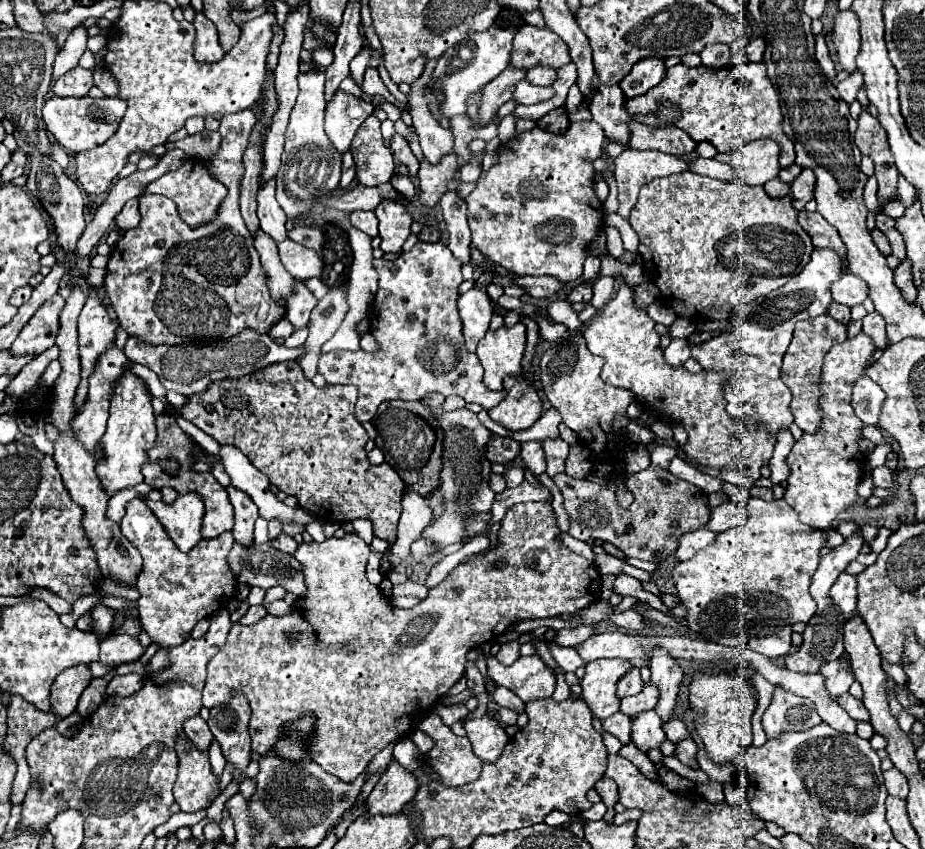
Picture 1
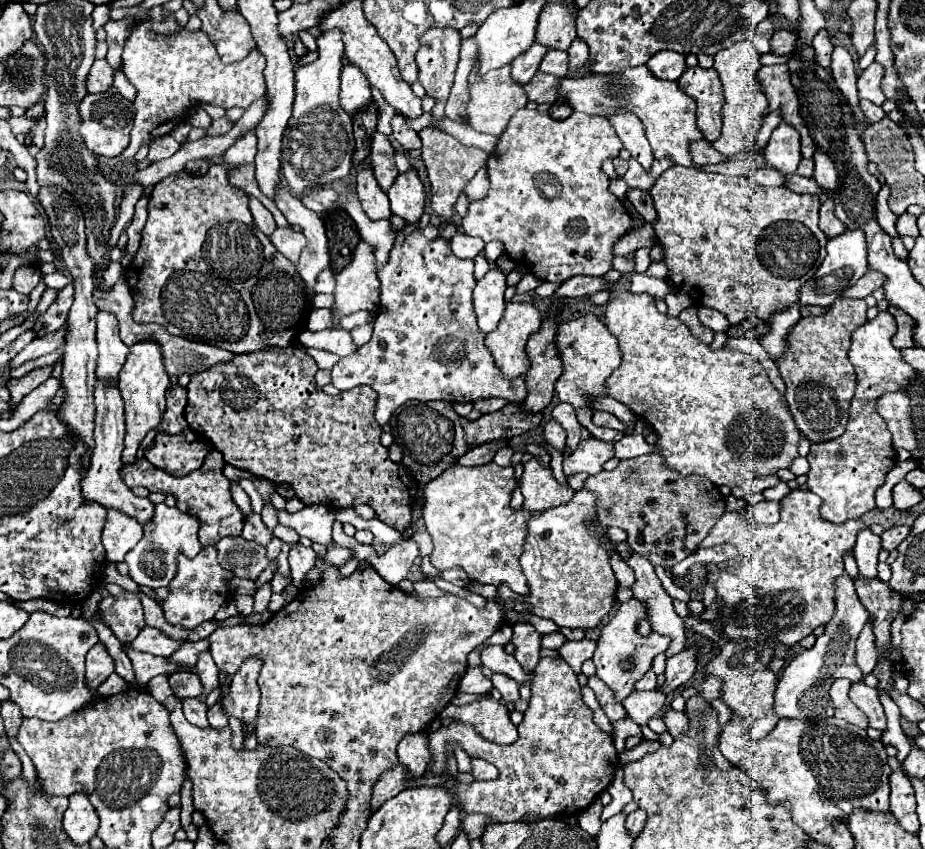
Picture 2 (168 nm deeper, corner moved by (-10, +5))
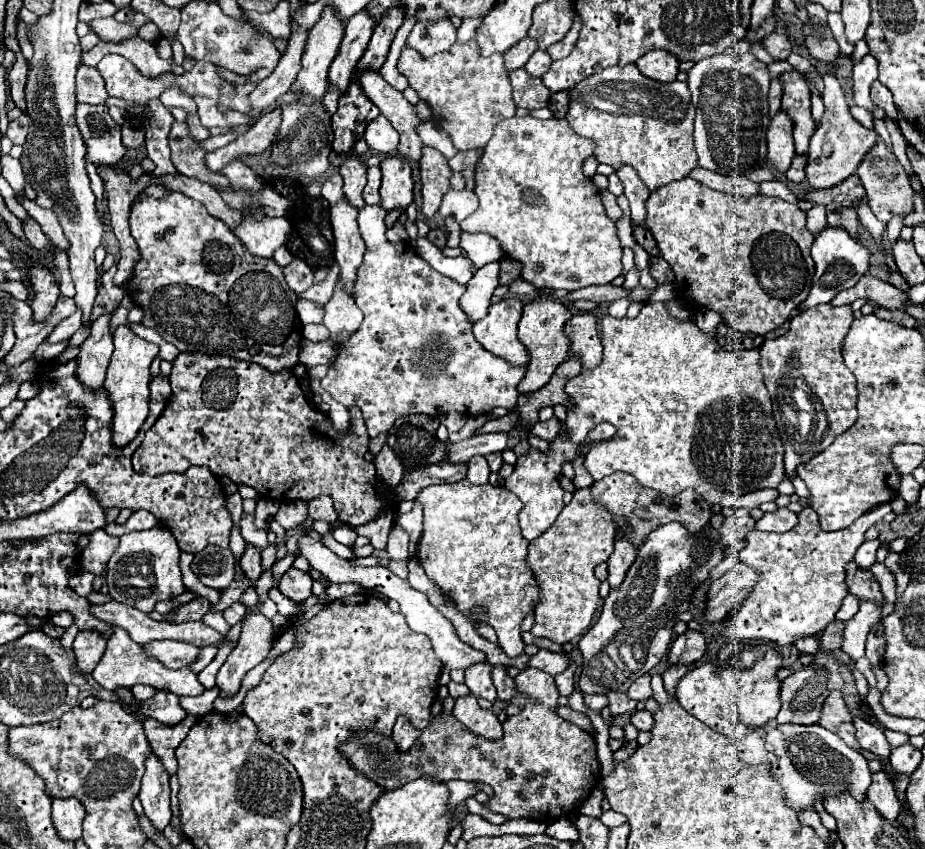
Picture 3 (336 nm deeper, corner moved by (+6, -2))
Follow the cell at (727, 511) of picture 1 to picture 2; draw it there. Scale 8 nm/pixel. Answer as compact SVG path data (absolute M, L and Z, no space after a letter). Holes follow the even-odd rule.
M762 501L758 505L748 507L748 511L756 517L758 523L776 523L780 521L780 503L772 503L772 501Z

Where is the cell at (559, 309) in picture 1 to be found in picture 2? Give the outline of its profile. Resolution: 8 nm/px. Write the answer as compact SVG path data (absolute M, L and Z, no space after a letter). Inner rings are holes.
M615 256L612 261L612 268L621 272L622 274L630 273L635 270L635 260L627 259L625 257Z

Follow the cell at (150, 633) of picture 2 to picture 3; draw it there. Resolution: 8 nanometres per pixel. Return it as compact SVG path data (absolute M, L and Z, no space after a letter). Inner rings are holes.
M154 640L142 646L146 656L152 656L154 660L162 662L168 668L184 668L188 666L196 656L198 650L192 644L184 644L184 642L170 642L170 640Z

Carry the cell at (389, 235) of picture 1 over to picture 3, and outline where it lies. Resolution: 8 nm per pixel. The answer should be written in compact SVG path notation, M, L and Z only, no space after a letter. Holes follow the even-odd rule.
M386 158L380 164L382 168L382 186L380 186L380 206L386 212L402 208L406 210L412 204L412 168L402 158Z

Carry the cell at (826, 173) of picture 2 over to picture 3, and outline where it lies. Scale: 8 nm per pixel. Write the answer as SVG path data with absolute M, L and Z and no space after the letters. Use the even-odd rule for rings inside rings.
M826 72L822 76L822 80L824 80L822 98L824 98L826 110L824 110L820 124L816 126L816 132L810 138L808 164L806 164L806 182L814 190L832 188L832 186L840 184L842 180L846 180L850 174L856 172L864 154L876 144L876 132L864 128L860 122L856 122L850 116L850 110L848 110L848 104L846 104L846 98L844 98L838 78L834 74Z

